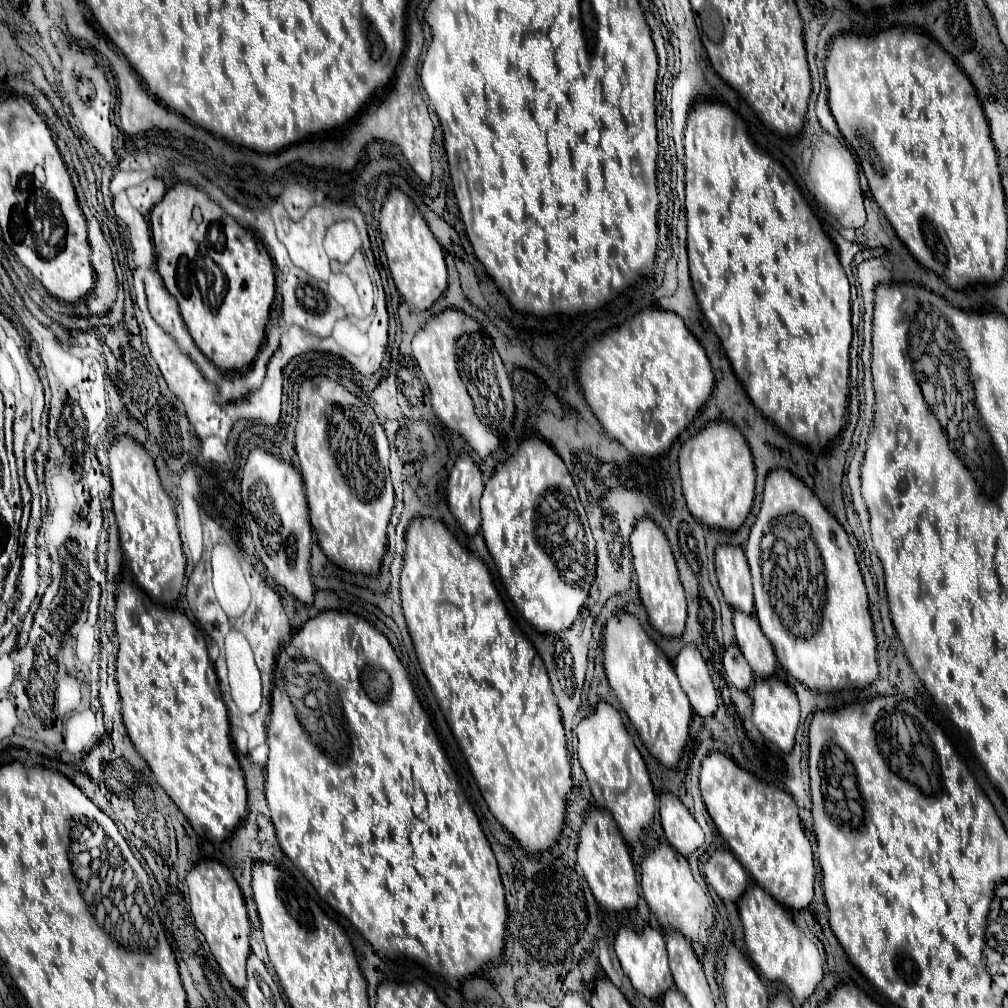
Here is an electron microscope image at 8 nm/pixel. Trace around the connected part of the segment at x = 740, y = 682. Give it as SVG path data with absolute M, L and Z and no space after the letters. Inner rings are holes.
M731 645L725 649L723 655L723 667L729 683L733 683L737 689L747 691L747 687L753 683L753 671L745 657L741 655L741 649L737 645Z

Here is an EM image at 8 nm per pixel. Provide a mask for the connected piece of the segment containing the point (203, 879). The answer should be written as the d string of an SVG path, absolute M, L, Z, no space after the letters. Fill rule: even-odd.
M203 859L189 871L187 885L191 895L191 915L195 927L203 933L205 941L209 943L209 949L215 955L223 975L231 981L235 989L241 991L245 987L245 963L251 953L249 945L251 923L237 881L233 879L231 871L219 861Z

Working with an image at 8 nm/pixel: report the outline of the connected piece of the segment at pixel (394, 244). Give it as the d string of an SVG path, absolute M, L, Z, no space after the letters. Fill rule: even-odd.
M391 187L385 197L379 217L379 231L383 239L383 249L387 253L391 277L403 301L421 311L429 309L447 289L447 267L443 249L431 233L427 221L415 207L415 203L397 187Z

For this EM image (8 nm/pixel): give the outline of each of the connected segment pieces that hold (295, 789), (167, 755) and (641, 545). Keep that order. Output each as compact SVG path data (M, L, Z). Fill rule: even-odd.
M326 610L325 613L317 615L315 619L311 619L305 625L305 629L293 637L291 645L295 645L295 649L301 649L301 653L307 655L305 659L313 659L323 669L323 675L325 675L325 679L285 679L285 685L305 685L305 693L311 693L311 691L321 693L321 723L323 723L321 749L327 755L311 741L309 733L301 727L287 693L281 691L279 687L275 687L273 699L271 699L271 717L269 717L269 727L267 727L269 763L265 769L267 771L265 797L267 797L271 819L273 819L273 825L277 831L279 845L281 845L283 853L293 861L293 865L311 881L315 891L337 913L345 915L381 957L395 960L398 957L415 957L425 967L433 969L435 973L445 977L453 987L457 987L457 983L463 977L477 973L487 961L495 961L501 955L503 945L505 945L505 929L507 929L507 903L505 903L505 891L503 891L503 883L499 877L499 869L497 869L497 861L491 851L491 845L481 829L481 823L479 823L473 807L469 805L469 801L457 781L457 775L431 725L431 719L425 713L425 709L421 707L421 701L415 695L413 683L411 683L405 667L401 665L395 649L391 647L389 639L381 631L377 631L371 623L361 619L361 616L350 611Z
M125 581L117 583L115 633L119 637L117 685L129 739L151 767L157 783L189 819L195 833L209 841L225 841L247 815L247 789L241 765L233 753L227 707L209 663L205 641L195 637L197 629L183 613L159 611L145 591Z
M643 517L641 521L635 523L633 533L631 533L631 553L633 553L633 565L637 573L637 585L639 585L639 595L641 601L649 613L651 625L667 637L681 637L685 629L685 619L687 619L687 601L685 601L685 591L679 581L679 571L677 563L669 545L669 539L665 531L649 517Z

